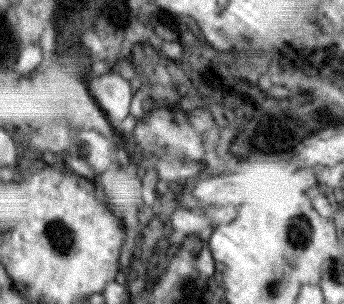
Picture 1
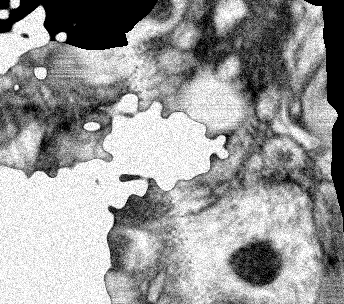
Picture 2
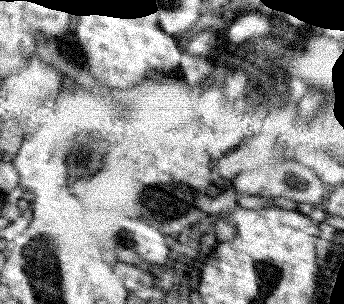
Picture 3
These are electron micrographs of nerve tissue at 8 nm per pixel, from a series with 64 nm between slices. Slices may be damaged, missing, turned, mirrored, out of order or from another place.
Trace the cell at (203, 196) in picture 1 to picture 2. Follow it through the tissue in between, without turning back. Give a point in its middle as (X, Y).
(128, 250)

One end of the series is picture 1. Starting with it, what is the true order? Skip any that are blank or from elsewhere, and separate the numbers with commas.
1, 3, 2

